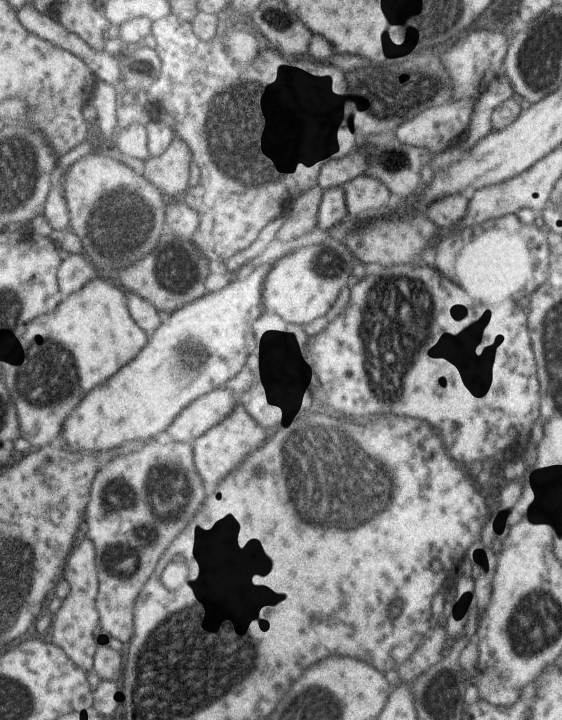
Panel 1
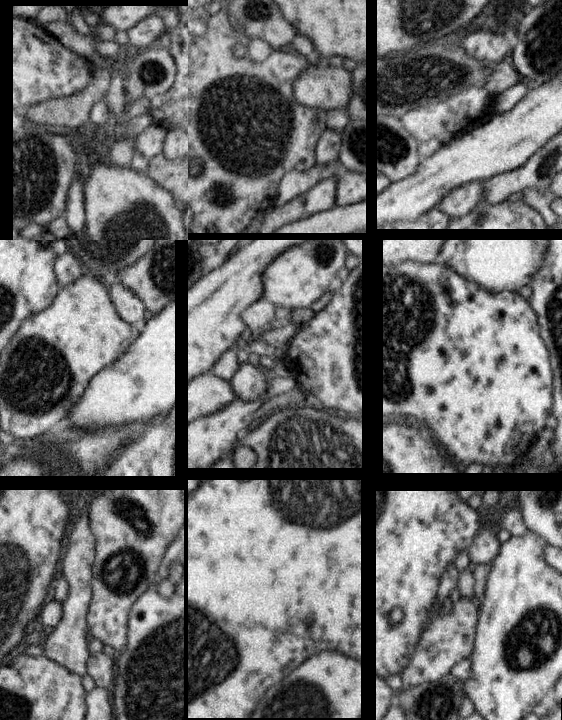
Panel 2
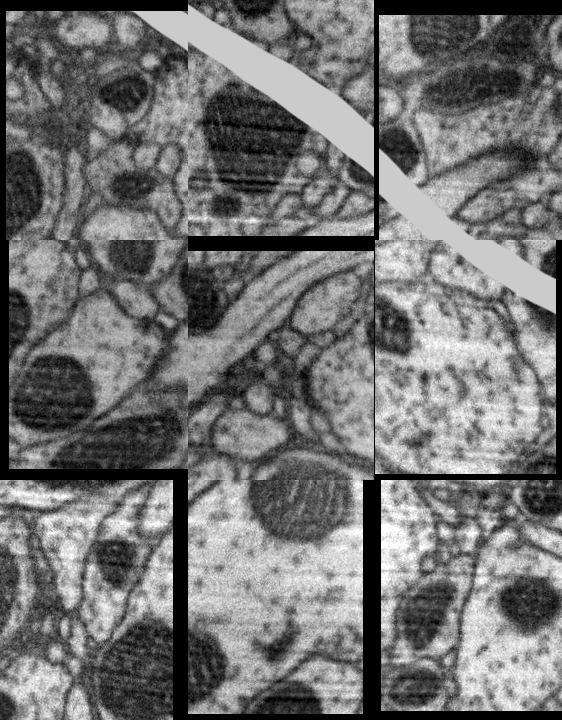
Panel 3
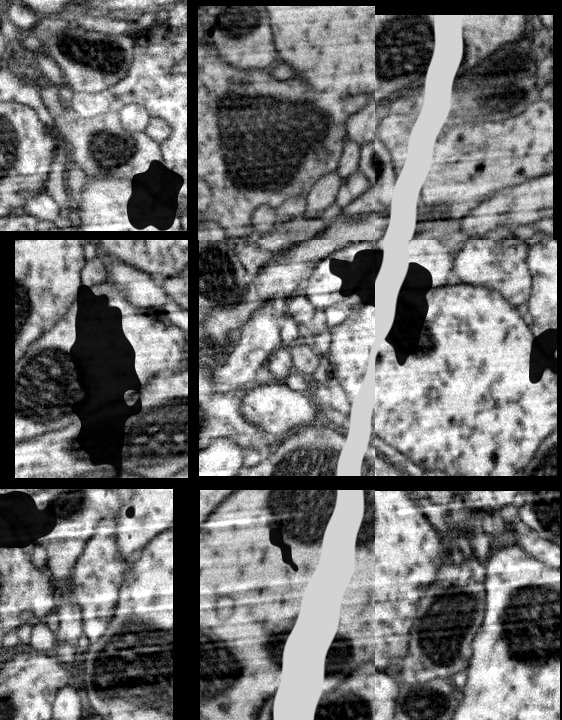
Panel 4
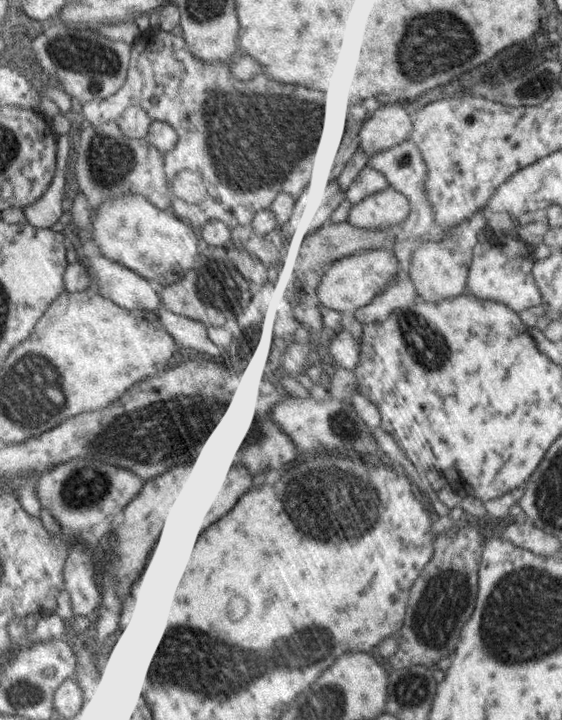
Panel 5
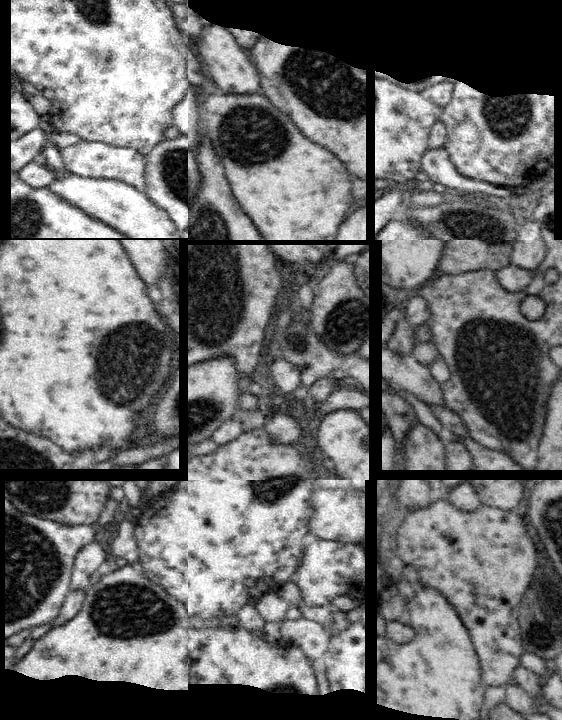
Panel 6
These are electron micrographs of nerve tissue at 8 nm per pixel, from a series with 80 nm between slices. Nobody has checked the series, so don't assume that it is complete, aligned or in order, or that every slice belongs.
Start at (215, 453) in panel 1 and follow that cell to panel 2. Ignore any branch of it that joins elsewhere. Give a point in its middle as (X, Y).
(201, 443)

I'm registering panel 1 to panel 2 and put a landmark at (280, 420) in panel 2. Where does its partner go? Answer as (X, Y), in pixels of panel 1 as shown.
(293, 432)

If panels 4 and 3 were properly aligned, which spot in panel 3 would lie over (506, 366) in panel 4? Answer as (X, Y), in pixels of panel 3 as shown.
(488, 374)

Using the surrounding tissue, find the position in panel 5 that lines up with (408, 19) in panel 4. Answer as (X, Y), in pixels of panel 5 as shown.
(442, 11)

